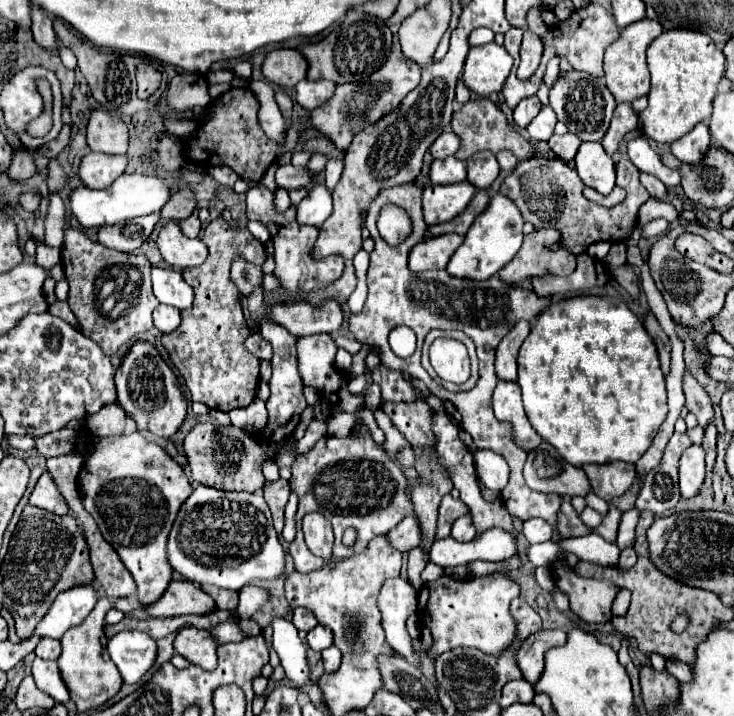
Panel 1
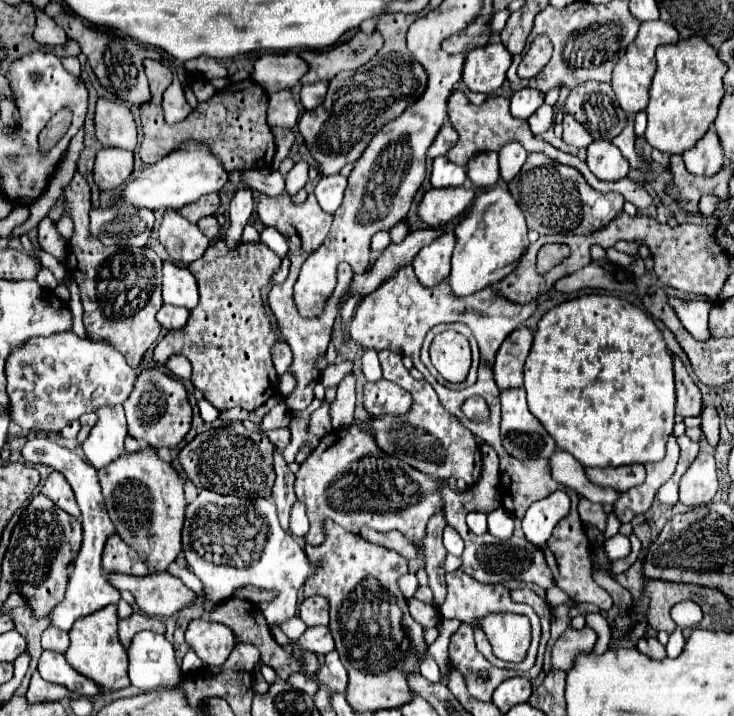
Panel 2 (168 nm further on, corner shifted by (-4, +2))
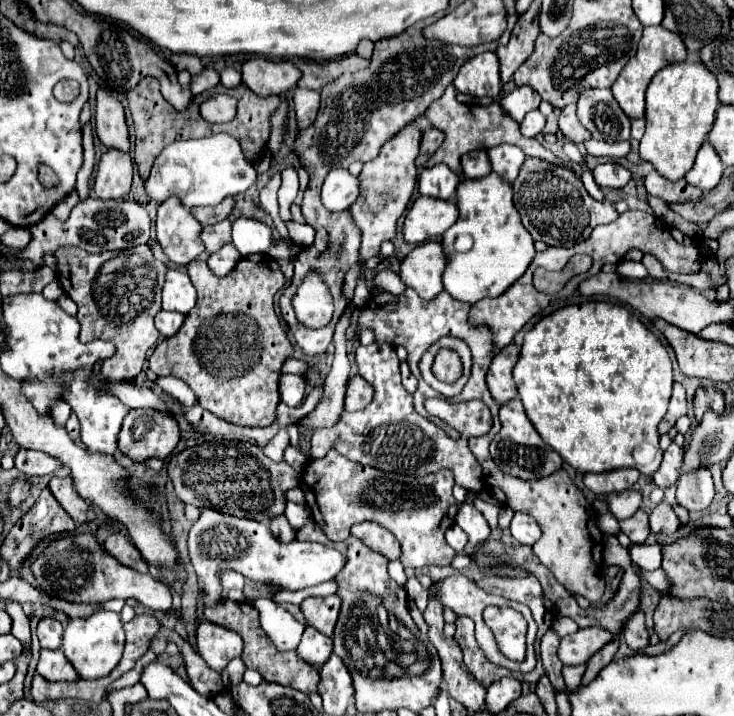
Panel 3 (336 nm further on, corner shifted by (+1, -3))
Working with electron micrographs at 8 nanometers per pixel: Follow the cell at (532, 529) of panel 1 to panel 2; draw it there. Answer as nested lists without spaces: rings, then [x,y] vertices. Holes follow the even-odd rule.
[[[557,490],[545,500],[535,502],[523,516],[525,538],[535,546],[543,546],[549,540],[555,524],[567,512],[569,512],[569,496],[563,490]]]

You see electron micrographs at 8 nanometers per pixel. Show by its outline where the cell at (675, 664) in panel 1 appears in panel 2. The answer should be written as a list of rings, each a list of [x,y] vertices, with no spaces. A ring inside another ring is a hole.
[[[675,630],[671,636],[669,636],[669,642],[667,642],[667,656],[669,658],[677,658],[685,646],[685,638],[681,634],[681,630]]]

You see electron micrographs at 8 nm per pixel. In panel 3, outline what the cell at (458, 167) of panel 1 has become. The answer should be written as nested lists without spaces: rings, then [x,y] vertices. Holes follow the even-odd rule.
[[[440,163],[430,169],[424,169],[418,177],[418,193],[424,197],[436,199],[452,199],[456,195],[456,185],[460,177],[448,169],[448,165]]]

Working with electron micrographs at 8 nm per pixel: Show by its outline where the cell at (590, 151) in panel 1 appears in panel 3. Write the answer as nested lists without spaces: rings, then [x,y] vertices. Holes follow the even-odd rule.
[[[598,165],[594,169],[594,179],[598,183],[598,187],[610,187],[610,189],[622,189],[630,179],[632,173],[622,167],[622,165]]]

